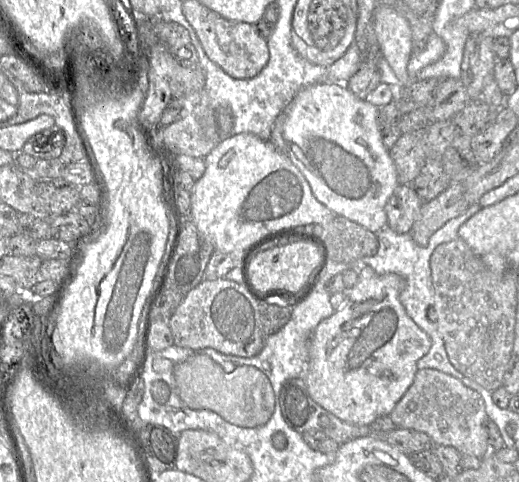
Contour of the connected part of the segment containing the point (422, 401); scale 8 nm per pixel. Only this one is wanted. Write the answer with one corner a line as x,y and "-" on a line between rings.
425,368
416,372
412,385
395,405
389,417
396,427
414,429
430,436
436,445
456,448
461,455
483,458
491,450
488,443
485,404
481,395
459,379

